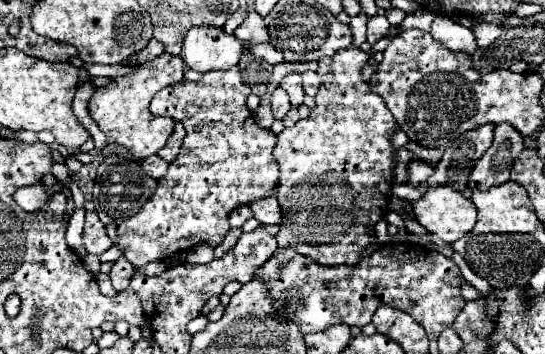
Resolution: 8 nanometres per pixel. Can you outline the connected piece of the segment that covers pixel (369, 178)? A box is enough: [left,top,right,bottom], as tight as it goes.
[274,47,398,267]

